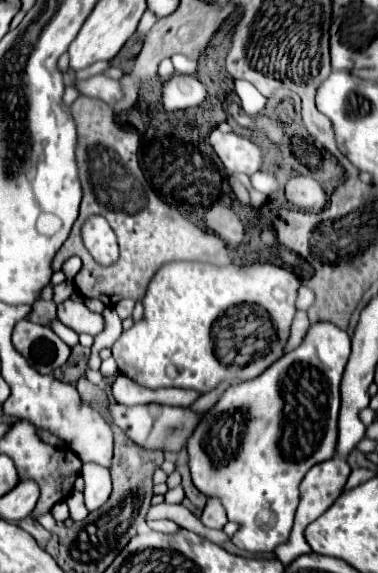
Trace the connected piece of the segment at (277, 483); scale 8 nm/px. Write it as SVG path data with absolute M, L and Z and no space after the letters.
M332 323L310 325L304 341L294 351L280 357L260 377L228 387L218 403L208 409L188 437L188 465L192 481L206 497L222 501L228 521L236 521L240 529L232 543L252 553L268 553L288 541L294 515L300 503L300 481L310 467L336 455L340 381L350 357L350 337Z

